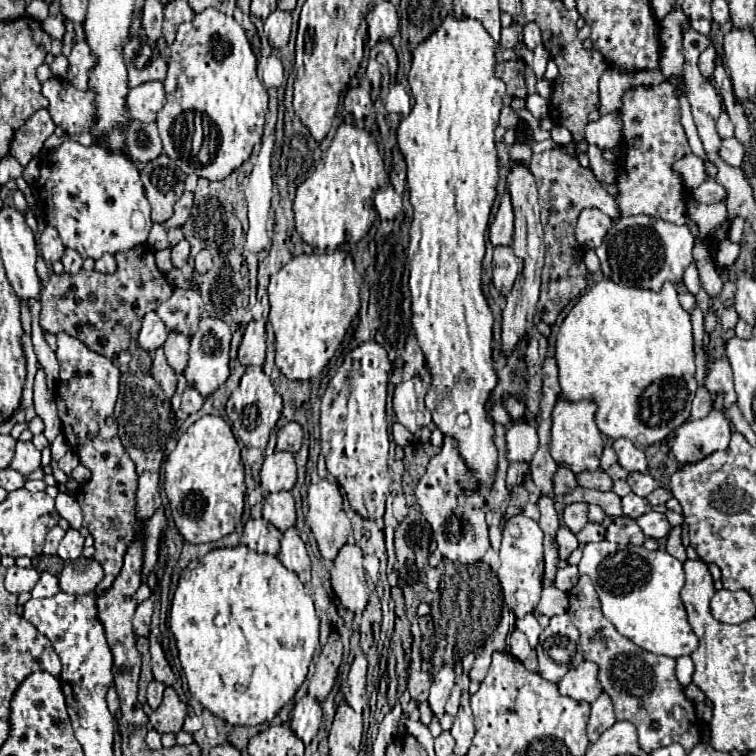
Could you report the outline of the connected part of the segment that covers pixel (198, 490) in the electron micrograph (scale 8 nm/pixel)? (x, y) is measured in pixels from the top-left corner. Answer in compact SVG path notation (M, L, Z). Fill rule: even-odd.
M203 416L181 434L165 462L165 492L175 526L185 542L215 542L235 530L243 514L245 482L239 446L223 418Z

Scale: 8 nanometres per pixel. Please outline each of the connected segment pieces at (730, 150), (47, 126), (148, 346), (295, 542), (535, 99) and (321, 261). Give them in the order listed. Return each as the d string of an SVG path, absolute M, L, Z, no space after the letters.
M727 138L719 148L719 156L725 164L739 166L743 164L743 146L737 142L737 138Z
M45 108L37 110L13 136L11 156L17 158L21 166L27 166L29 160L43 148L45 140L55 132L55 124Z
M155 312L145 314L143 328L139 332L139 346L145 348L145 350L149 350L149 352L155 352L157 348L163 346L165 338L167 338L167 328L159 320L159 316Z
M289 528L283 532L281 550L279 550L277 558L281 560L281 564L285 568L293 570L301 578L301 582L307 584L311 580L311 560L309 560L307 548L295 528Z
M531 94L531 96L527 96L527 110L535 118L541 118L543 114L547 114L547 100L543 100L539 94Z
M345 250L331 254L301 254L285 264L269 282L269 322L275 330L275 364L291 380L317 376L359 312L359 282L353 258Z

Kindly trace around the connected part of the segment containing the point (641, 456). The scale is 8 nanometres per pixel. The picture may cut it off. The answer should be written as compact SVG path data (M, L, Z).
M617 438L613 442L613 450L617 452L619 464L627 470L627 472L647 472L647 460L645 460L645 452L635 448L633 442L625 440L625 438Z

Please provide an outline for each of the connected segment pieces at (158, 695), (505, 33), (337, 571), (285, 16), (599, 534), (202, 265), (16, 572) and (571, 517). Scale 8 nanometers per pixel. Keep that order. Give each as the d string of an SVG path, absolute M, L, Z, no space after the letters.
M153 680L149 684L149 688L147 688L147 704L151 706L151 710L159 708L159 704L163 700L163 690L165 690L165 686L161 682L157 682L157 680Z
M511 24L501 30L501 48L503 50L515 50L519 40L521 40L521 26L519 24Z
M349 540L337 554L331 568L331 586L341 604L353 612L361 612L369 600L363 570L363 552Z
M275 10L275 12L271 12L271 16L267 16L267 20L263 20L263 24L265 24L265 36L271 46L275 46L275 48L287 46L289 30L291 30L291 14L289 12Z
M587 524L579 534L577 534L581 544L589 544L589 542L599 542L605 538L605 528L601 524Z
M201 250L197 256L195 256L195 270L199 274L205 274L213 268L213 256L209 250Z
M11 566L5 574L5 588L13 594L31 592L31 588L37 584L37 580L39 580L39 572L35 568Z
M579 502L579 504L569 504L569 506L565 506L563 522L565 522L565 526L567 526L573 534L577 534L577 532L587 524L587 504Z

